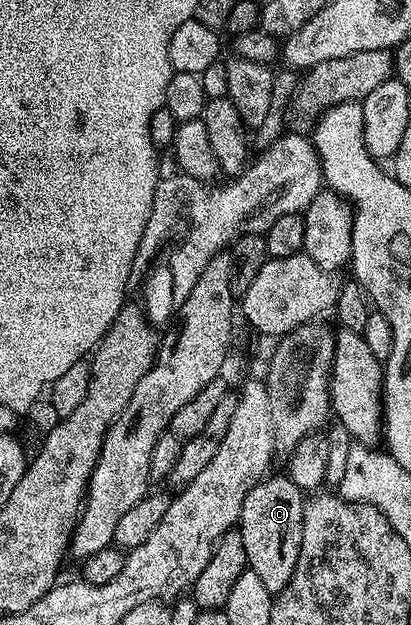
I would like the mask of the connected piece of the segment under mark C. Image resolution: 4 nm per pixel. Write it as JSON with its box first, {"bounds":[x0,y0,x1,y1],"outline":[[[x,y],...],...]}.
{"bounds":[238,474,305,594],"outline":[[[272,474],[259,480],[250,490],[250,494],[246,494],[246,502],[242,502],[238,531],[242,534],[242,546],[246,546],[248,568],[254,574],[258,574],[258,578],[262,578],[266,590],[273,594],[281,592],[294,574],[294,566],[298,562],[298,550],[302,546],[302,514],[305,499],[305,493],[287,474],[280,476]]]}

